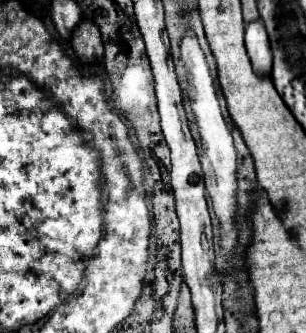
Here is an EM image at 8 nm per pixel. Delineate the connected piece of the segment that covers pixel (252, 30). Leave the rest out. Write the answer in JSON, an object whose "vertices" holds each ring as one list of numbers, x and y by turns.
{"vertices":[[259,19,245,25,245,47,247,47,247,53,249,53,257,73,263,71,269,75,269,65,271,65,269,39,267,39,265,27]]}

